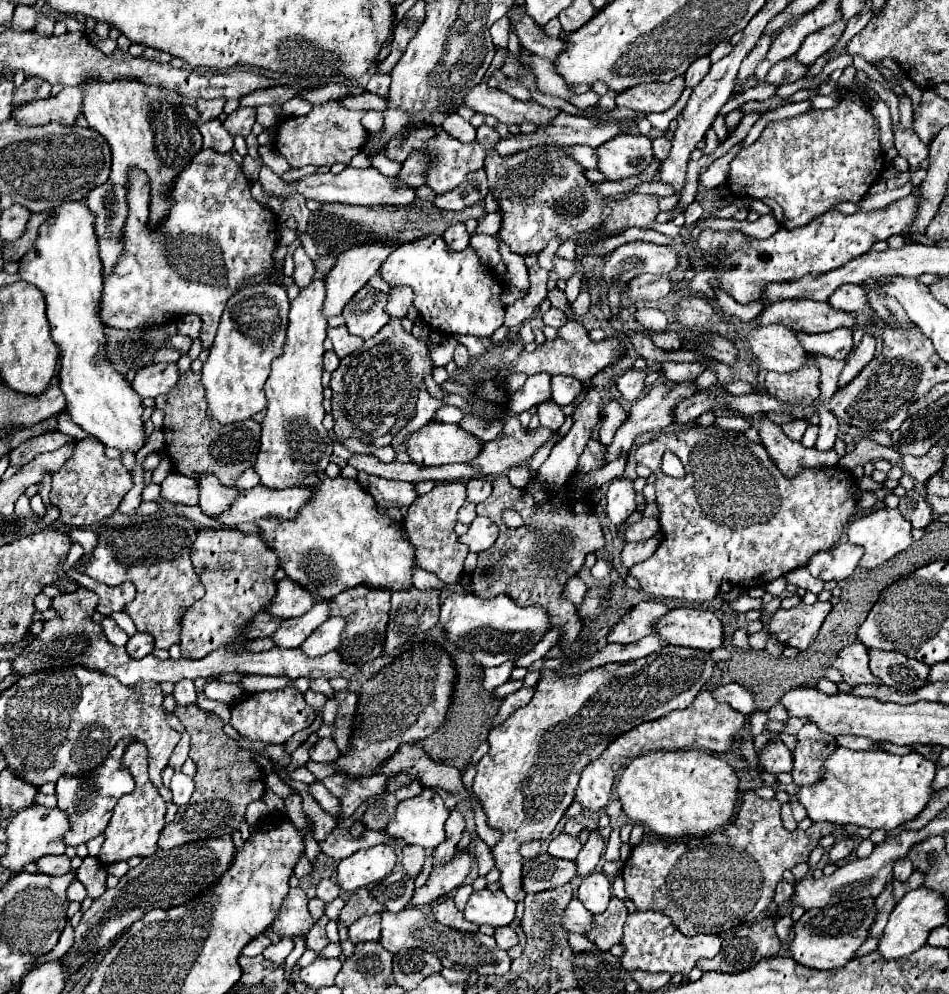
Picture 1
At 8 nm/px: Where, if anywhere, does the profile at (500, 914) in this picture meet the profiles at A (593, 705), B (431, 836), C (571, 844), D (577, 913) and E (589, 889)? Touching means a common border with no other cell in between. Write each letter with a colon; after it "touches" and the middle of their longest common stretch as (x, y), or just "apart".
A: touches (507, 896)
B: apart
C: apart
D: apart
E: apart

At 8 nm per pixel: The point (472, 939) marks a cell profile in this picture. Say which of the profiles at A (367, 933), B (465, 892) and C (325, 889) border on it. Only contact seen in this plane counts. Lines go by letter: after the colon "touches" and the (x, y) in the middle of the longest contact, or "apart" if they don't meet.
A: touches (380, 926)
B: apart
C: apart

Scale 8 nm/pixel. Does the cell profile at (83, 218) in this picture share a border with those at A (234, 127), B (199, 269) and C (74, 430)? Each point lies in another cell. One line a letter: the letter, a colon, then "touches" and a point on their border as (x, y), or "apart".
A: apart
B: touches (100, 303)
C: touches (76, 423)

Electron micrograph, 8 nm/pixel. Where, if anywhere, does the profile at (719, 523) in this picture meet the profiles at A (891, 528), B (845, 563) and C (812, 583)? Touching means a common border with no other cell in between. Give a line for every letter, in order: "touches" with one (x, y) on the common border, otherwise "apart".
A: touches (851, 518)
B: touches (820, 551)
C: touches (793, 569)

